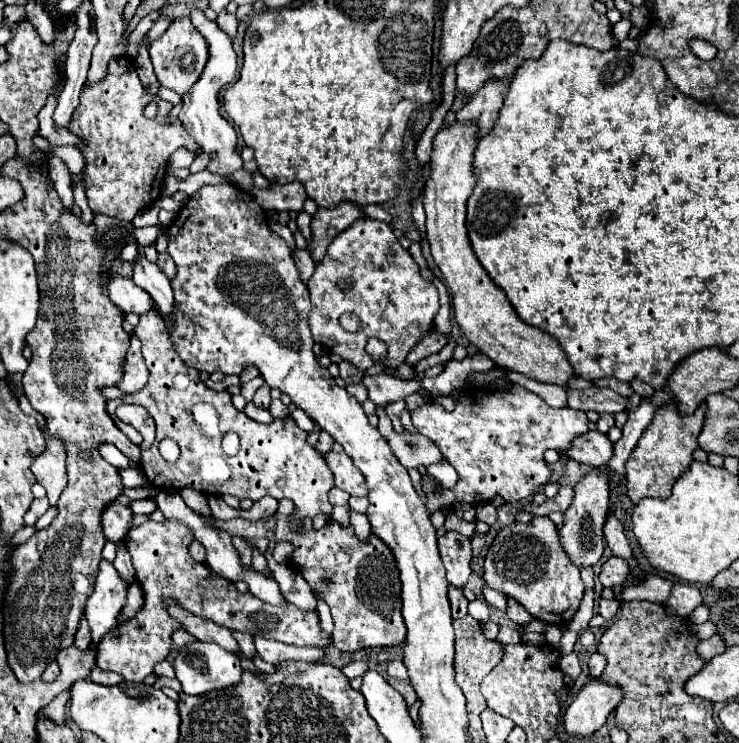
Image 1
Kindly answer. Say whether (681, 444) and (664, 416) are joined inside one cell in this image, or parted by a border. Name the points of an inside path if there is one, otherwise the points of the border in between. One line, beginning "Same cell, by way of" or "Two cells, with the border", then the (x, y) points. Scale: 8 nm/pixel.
Same cell, by way of (671, 431)

